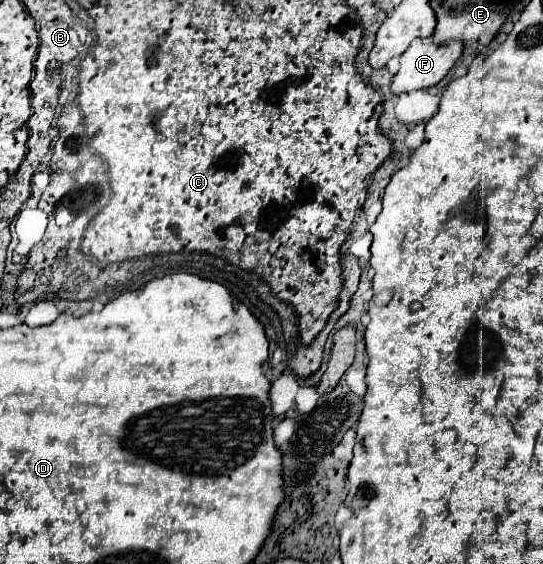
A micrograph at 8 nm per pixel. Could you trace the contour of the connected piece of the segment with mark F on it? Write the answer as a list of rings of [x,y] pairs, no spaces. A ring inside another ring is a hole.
[[[427,37],[419,39],[417,43],[411,43],[411,47],[399,59],[401,69],[391,83],[391,91],[395,95],[401,95],[437,85],[455,65],[461,53],[463,53],[461,41],[435,45],[433,39]]]

